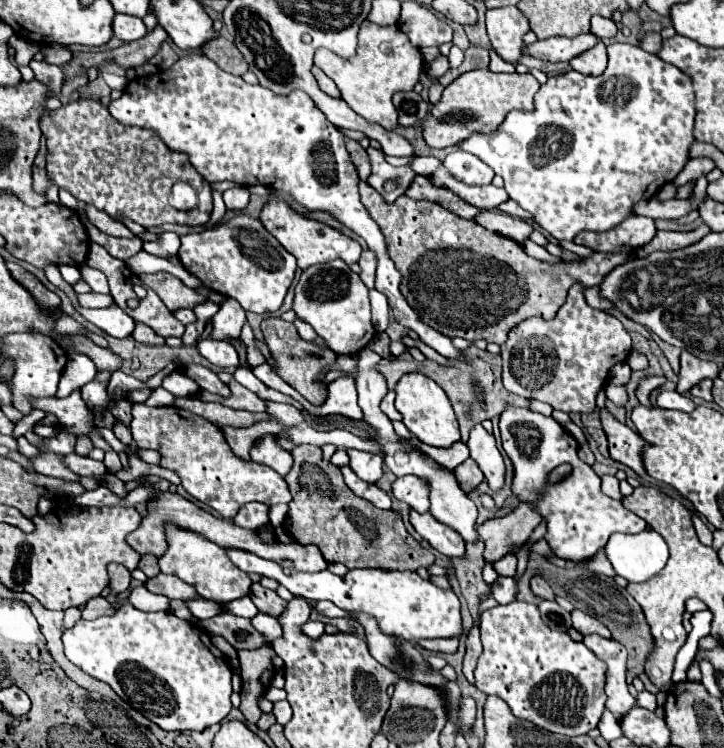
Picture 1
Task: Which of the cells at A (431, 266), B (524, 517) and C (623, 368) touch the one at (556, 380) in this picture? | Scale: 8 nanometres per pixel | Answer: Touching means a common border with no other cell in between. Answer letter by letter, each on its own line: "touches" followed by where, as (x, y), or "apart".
A: touches (541, 317)
B: apart
C: touches (610, 368)

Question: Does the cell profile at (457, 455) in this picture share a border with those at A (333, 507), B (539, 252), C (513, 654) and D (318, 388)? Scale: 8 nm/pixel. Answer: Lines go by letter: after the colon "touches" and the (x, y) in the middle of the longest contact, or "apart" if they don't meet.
A: apart
B: apart
C: apart
D: apart

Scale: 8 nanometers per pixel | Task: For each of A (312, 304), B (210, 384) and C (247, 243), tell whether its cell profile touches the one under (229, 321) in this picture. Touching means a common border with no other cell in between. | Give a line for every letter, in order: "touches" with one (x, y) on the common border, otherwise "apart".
A: apart
B: apart
C: touches (236, 301)

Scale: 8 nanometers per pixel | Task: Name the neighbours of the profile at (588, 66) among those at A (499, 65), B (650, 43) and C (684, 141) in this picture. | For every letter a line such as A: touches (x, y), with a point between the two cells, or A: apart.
A: apart
B: apart
C: touches (593, 75)

